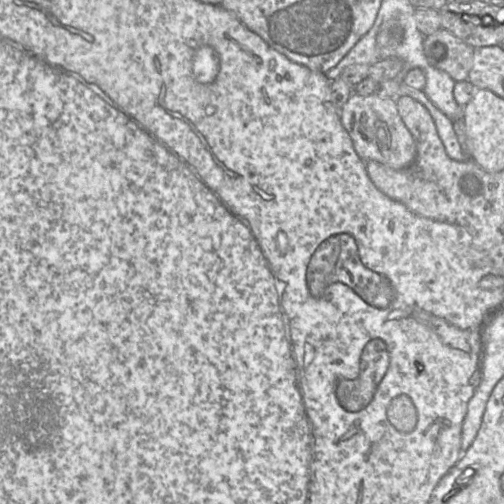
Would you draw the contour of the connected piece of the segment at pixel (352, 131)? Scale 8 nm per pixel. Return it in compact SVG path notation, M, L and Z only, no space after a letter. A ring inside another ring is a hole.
M352 93L340 110L340 120L362 161L376 161L395 170L405 169L415 161L416 143L399 115L396 99Z

